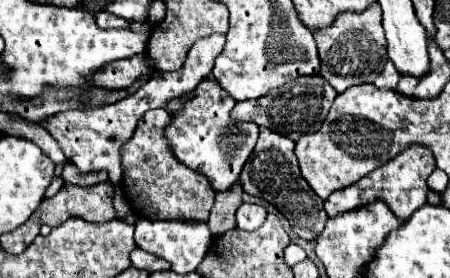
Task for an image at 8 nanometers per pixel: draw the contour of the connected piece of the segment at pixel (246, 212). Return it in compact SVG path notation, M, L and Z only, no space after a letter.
M243 203L237 209L237 227L243 231L255 231L265 223L265 217L267 217L267 211L263 207Z

